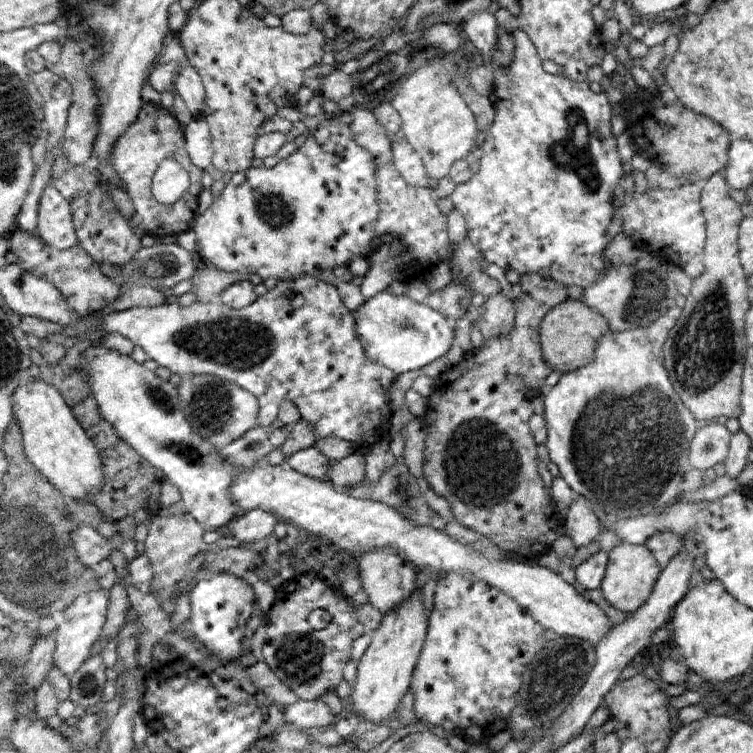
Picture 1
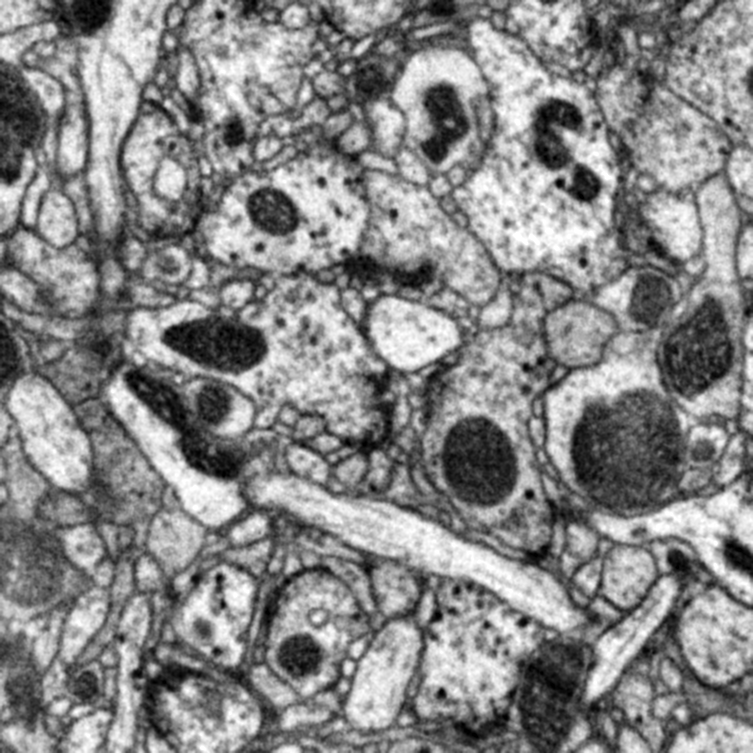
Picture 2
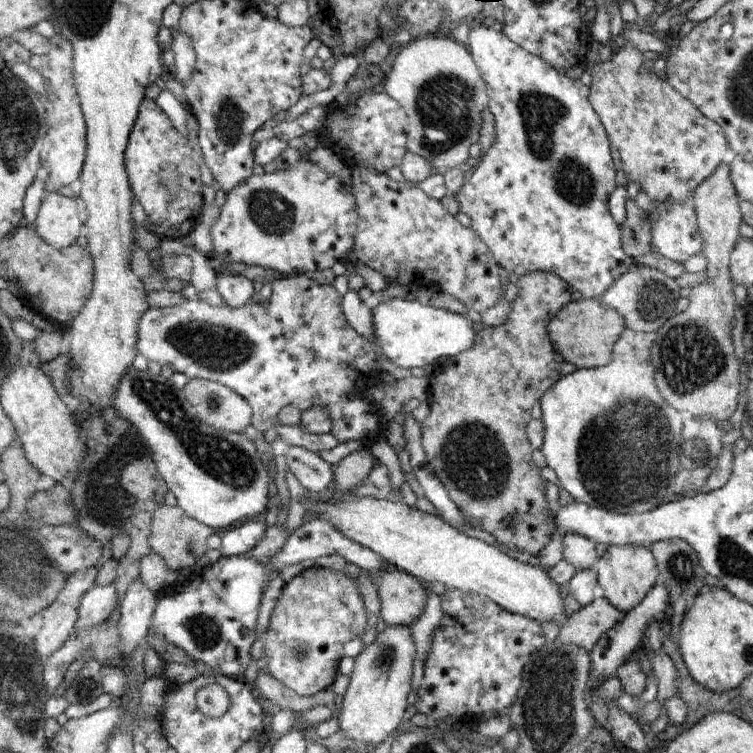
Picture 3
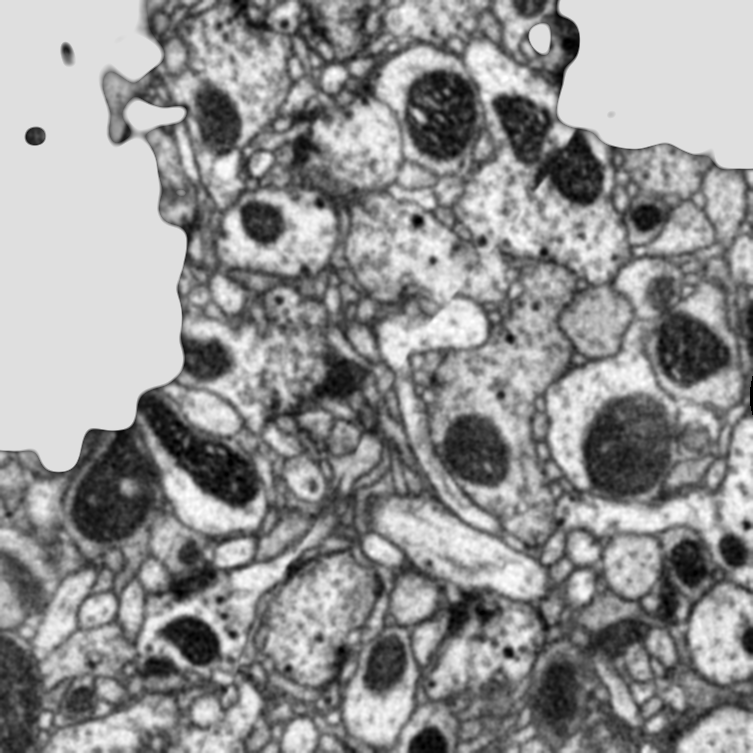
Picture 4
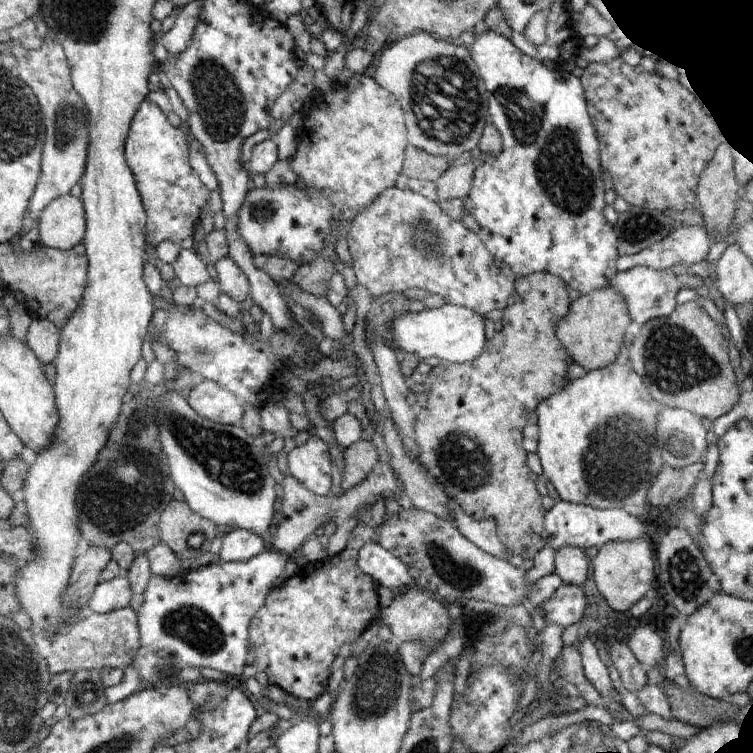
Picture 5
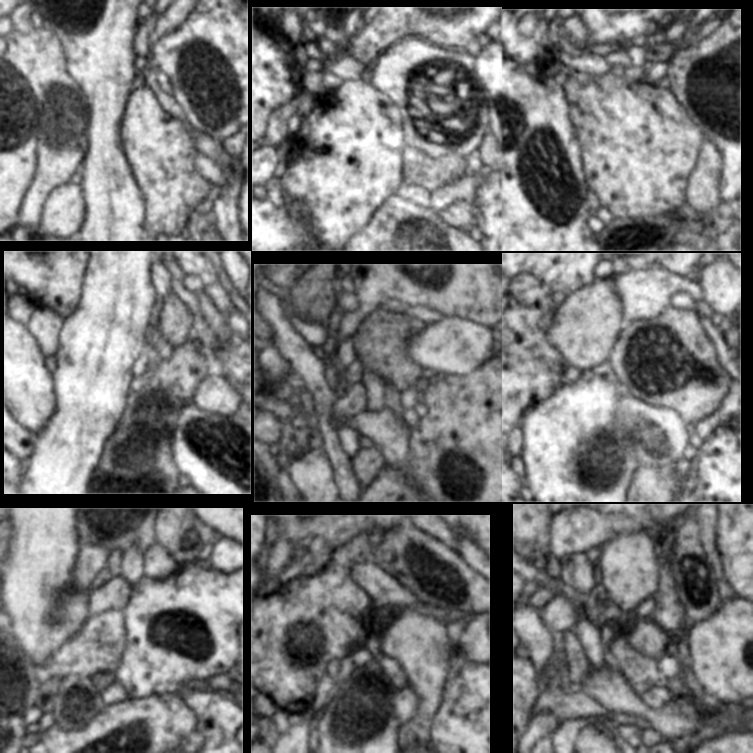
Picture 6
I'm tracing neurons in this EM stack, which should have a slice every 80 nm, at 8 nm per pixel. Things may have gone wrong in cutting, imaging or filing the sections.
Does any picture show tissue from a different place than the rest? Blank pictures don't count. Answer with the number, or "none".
none

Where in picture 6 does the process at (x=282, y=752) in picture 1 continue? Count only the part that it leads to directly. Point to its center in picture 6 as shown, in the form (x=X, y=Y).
(x=292, y=749)

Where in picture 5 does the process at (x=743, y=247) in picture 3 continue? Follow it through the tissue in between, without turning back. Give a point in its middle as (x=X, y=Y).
(x=739, y=281)

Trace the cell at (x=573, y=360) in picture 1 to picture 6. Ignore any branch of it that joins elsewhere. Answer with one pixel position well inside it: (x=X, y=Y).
(x=588, y=323)

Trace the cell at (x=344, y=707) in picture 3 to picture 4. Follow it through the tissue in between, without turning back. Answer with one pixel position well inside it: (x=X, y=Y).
(x=375, y=704)

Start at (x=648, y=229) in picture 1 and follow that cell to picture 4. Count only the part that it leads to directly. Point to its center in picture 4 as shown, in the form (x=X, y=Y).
(x=687, y=229)

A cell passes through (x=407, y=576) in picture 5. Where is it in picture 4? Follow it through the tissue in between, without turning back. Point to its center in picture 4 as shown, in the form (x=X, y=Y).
(x=203, y=626)

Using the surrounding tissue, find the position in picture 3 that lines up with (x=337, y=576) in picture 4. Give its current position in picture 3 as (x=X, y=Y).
(x=331, y=586)

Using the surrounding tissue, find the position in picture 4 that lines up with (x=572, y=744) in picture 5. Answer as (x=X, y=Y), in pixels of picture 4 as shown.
(x=578, y=734)

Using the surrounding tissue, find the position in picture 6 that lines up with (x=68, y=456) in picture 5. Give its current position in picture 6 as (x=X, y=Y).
(x=72, y=448)

